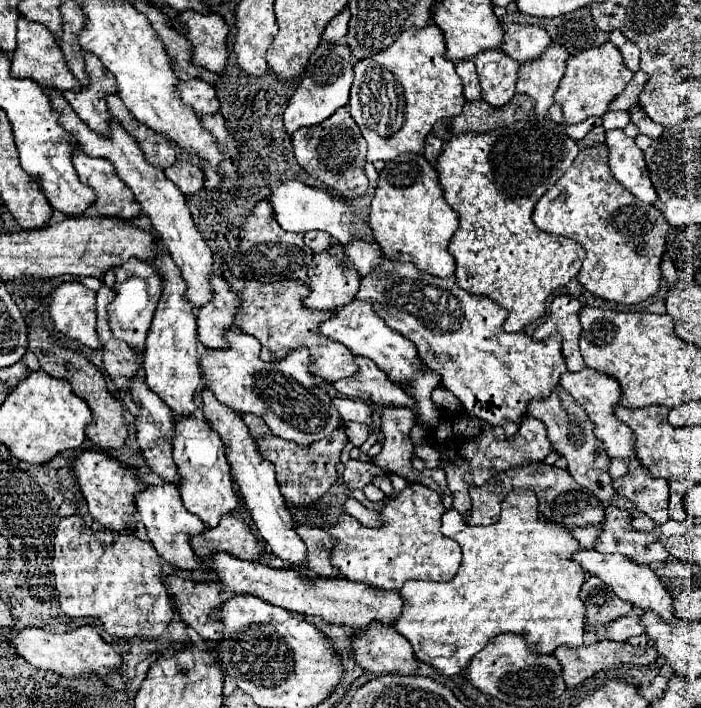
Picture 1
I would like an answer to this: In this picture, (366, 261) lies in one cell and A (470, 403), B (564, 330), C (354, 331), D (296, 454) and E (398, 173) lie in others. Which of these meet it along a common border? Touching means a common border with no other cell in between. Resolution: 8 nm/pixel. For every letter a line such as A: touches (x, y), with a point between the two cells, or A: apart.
A: touches (372, 267)
B: apart
C: apart
D: apart
E: touches (379, 247)

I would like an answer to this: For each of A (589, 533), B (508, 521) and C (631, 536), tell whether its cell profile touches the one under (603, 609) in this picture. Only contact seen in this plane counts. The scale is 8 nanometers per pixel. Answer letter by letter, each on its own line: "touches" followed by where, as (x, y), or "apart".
A: apart
B: touches (584, 603)
C: apart

